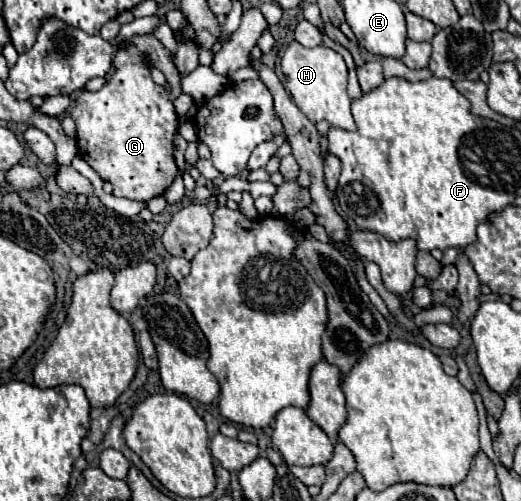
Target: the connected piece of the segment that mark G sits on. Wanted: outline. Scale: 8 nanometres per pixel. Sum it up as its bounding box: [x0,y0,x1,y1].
[72,34,180,202]

